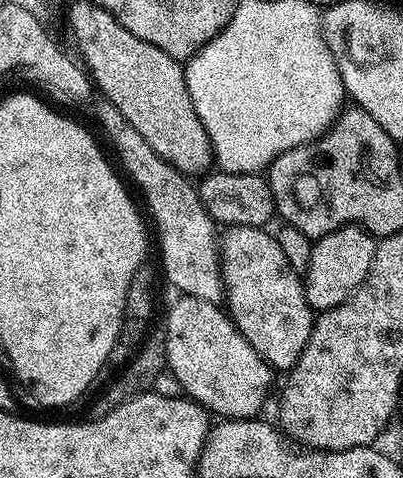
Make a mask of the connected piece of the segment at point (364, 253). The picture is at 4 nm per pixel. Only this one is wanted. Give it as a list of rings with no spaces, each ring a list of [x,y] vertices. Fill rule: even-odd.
[[[344,225],[336,229],[334,233],[328,233],[325,237],[319,237],[313,241],[311,263],[305,269],[303,280],[305,283],[305,294],[309,300],[309,305],[314,311],[324,311],[331,307],[339,307],[364,283],[371,271],[371,263],[375,259],[377,242],[378,238],[359,225]]]

